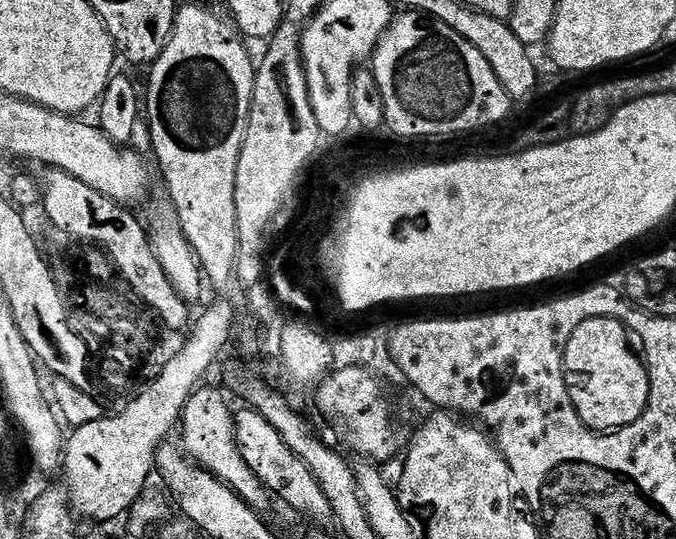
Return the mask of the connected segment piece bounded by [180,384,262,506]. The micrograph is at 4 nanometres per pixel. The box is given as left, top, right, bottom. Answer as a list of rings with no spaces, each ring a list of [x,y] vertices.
[[[201,385],[189,396],[180,421],[180,441],[184,454],[195,460],[201,467],[213,473],[220,481],[227,484],[241,500],[249,505],[259,505],[262,485],[255,471],[248,468],[236,443],[235,417],[224,402],[220,388]]]

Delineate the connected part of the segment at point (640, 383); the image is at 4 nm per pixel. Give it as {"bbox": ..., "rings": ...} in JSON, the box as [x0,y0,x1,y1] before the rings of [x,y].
{"bbox":[568,318,648,434],"rings":[[[590,318],[592,324],[584,322],[584,328],[568,344],[568,354],[578,354],[578,416],[587,428],[601,434],[638,422],[648,408],[647,366],[639,355],[628,356],[633,349],[629,332],[623,319],[612,324],[615,318]]]}

